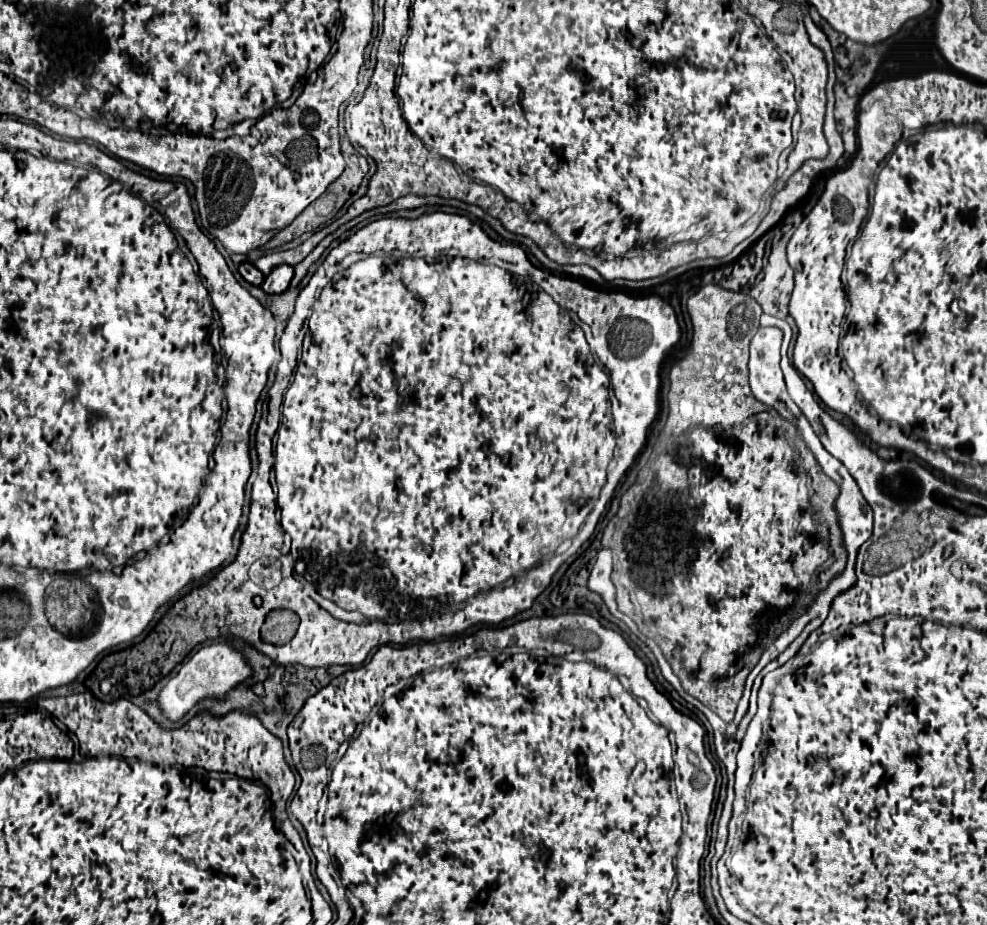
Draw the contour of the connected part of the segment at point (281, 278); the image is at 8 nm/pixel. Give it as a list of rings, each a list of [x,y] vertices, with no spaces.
[[[280,265],[264,279],[262,289],[264,289],[264,293],[284,293],[288,289],[292,277],[294,277],[294,269],[288,265]]]

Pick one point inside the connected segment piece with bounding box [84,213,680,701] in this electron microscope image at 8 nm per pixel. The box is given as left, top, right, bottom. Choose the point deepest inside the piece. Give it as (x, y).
(414, 451)

